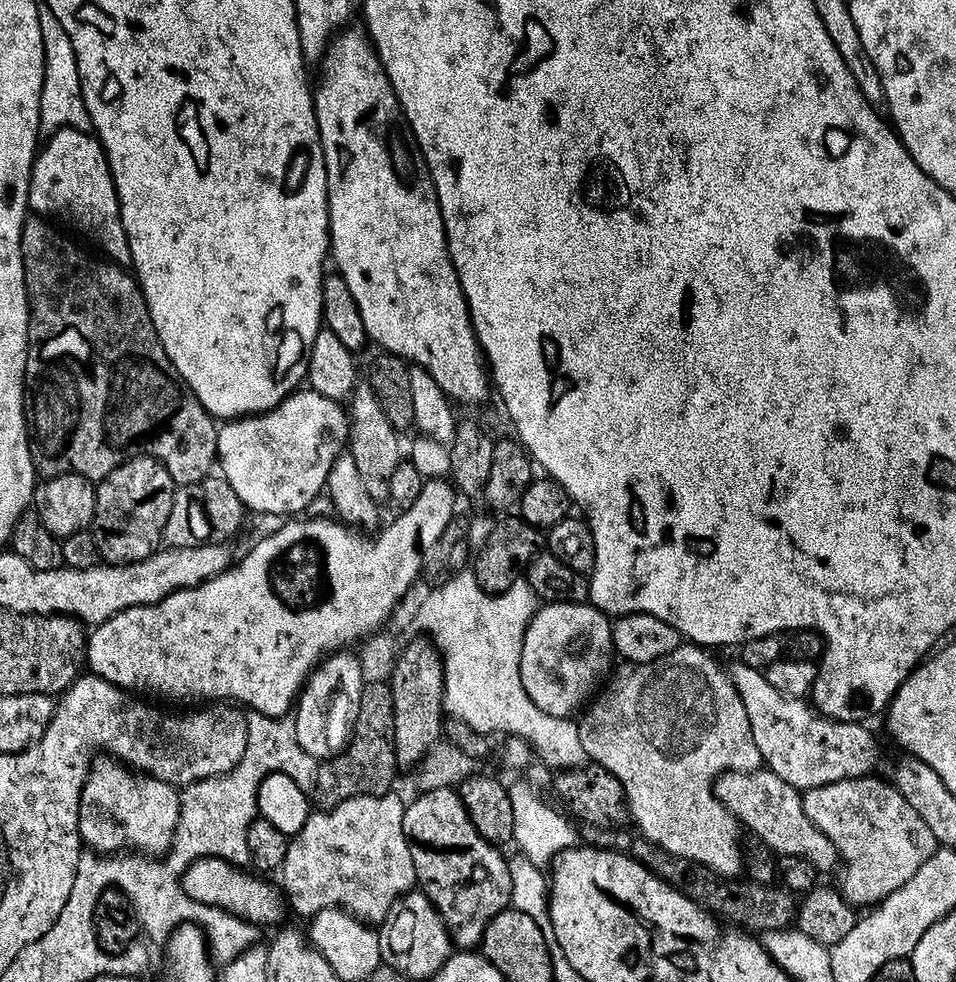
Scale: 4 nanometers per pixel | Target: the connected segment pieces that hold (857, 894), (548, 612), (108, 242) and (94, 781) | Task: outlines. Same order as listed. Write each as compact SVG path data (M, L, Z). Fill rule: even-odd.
M869 774L836 781L803 793L804 809L810 818L834 842L836 855L848 865L840 876L838 891L849 904L875 906L914 877L938 843L930 827L906 802L895 784L875 780Z
M587 603L547 604L537 609L524 635L520 677L523 689L540 710L554 717L571 717L574 714L572 712L585 699L586 702L591 697L590 692L605 672L614 654L611 625L610 620Z
M59 128L47 139L48 145L39 149L32 164L32 177L28 183L29 209L33 213L61 212L64 216L73 216L100 243L101 250L105 252L101 253L109 261L127 265L132 255L104 147L95 135L79 128Z
M120 768L87 773L80 791L80 807L84 812L88 811L88 824L79 825L80 839L89 849L104 854L127 849L127 844L133 844L131 847L136 850L160 854L158 852L171 845L172 832L179 817L177 789L170 783L144 774L131 776L131 771Z

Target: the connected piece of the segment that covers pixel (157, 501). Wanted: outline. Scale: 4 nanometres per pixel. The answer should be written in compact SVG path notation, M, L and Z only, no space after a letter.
M134 456L119 464L109 476L96 484L96 509L90 525L94 542L100 551L100 559L106 564L129 564L146 558L161 547L166 518L170 518L172 503L176 497L177 484L171 480L166 466L154 457Z

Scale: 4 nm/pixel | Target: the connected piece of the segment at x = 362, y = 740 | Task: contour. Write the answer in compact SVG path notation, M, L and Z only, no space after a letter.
M380 680L365 683L360 699L356 726L348 747L334 757L325 759L317 770L316 784L310 800L317 809L336 808L355 796L386 796L398 775L396 750L392 746L392 689Z

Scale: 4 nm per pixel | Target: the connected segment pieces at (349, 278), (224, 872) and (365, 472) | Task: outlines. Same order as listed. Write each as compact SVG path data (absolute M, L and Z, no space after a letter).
M344 30L329 43L328 51L323 57L324 77L320 80L320 92L315 93L316 124L320 127L320 141L324 147L324 157L328 167L328 226L330 229L330 256L336 259L335 271L345 280L357 308L360 311L361 321L367 332L367 339L373 344L381 344L385 353L413 362L425 368L432 375L438 386L448 399L457 404L480 404L490 392L490 376L486 371L486 360L476 343L476 332L472 328L472 316L468 313L468 303L464 291L460 288L460 279L456 276L456 265L450 251L450 237L444 232L444 219L440 203L436 197L436 183L432 181L432 174L424 163L423 155L418 154L414 147L414 136L410 131L409 121L402 107L402 101L397 89L392 88L393 77L386 71L386 64L380 61L378 53L372 49L373 41L363 36L360 32Z
M210 856L200 858L187 865L183 872L180 876L181 885L188 897L206 905L218 906L260 928L266 928L266 926L280 921L288 912L287 901L281 889L277 887L275 889L270 883L264 881L267 879L258 877L253 873L250 875L249 871L243 870L227 860Z
M367 382L357 383L348 400L348 415L351 428L348 443L348 452L354 458L354 464L365 483L370 497L379 503L391 499L389 494L390 479L394 470L402 463L400 456L399 433L386 418L373 388Z

